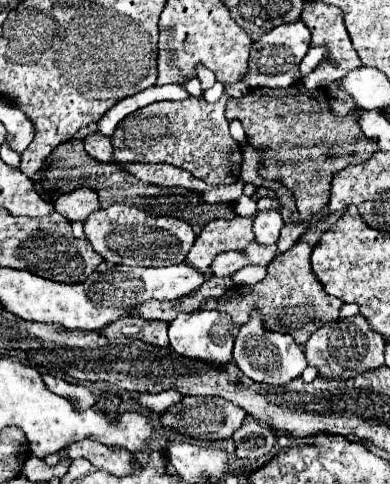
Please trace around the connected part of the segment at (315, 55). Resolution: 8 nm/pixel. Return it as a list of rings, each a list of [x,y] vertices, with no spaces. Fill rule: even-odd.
[[[311,47],[299,65],[301,75],[309,75],[317,65],[321,65],[321,61],[325,59],[325,53],[329,53],[325,47]]]

